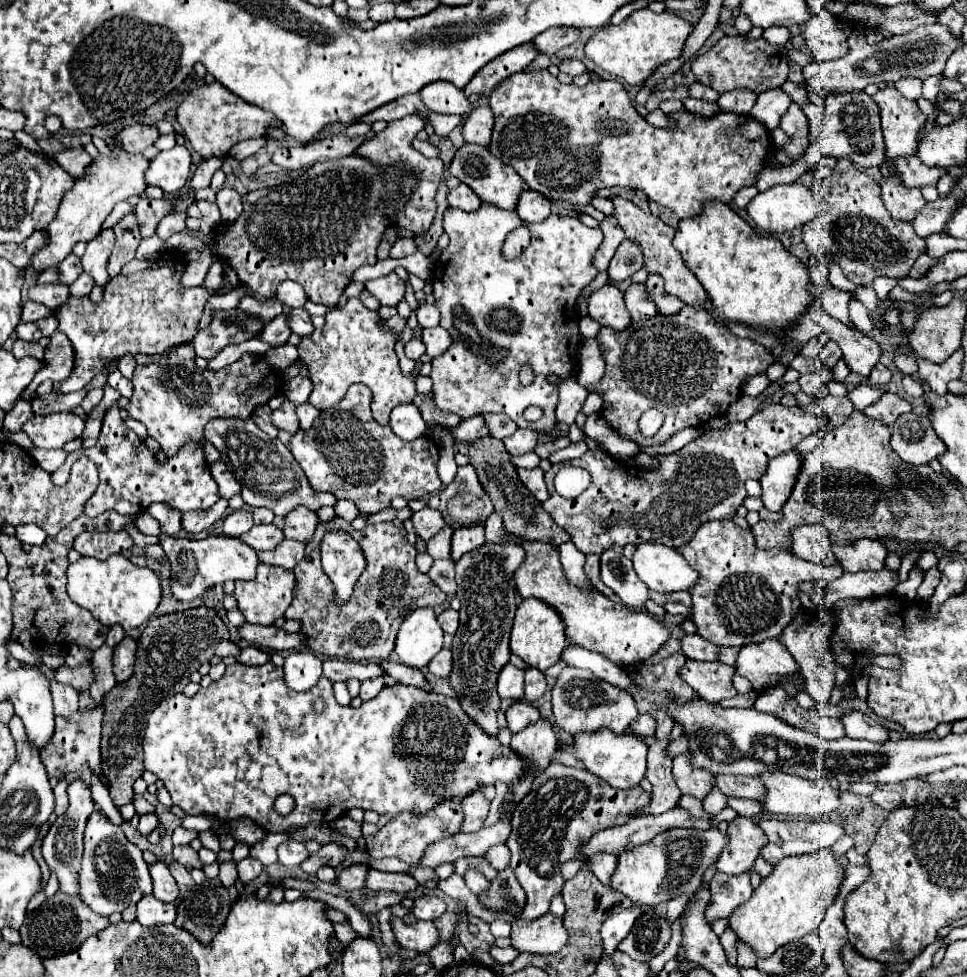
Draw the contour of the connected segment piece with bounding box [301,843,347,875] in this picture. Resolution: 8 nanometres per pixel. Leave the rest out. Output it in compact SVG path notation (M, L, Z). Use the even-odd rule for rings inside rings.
M329 843L329 845L323 845L317 853L313 853L309 859L305 859L301 863L301 869L307 873L307 875L315 875L315 871L323 865L331 865L331 867L337 867L343 863L347 855L347 849L343 845L337 845L337 843Z

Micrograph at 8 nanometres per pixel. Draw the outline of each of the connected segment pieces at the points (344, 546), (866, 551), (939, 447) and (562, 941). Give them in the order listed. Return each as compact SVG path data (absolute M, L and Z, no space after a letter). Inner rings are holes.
M327 531L321 541L321 565L335 587L335 605L345 605L357 579L367 567L367 559L359 543L345 531Z
M861 539L851 545L831 543L831 549L835 549L835 557L839 557L844 572L881 571L885 567L887 547L881 541Z
M903 413L899 421L895 421L891 447L901 461L911 465L927 465L945 453L945 445L931 429L931 421L915 413Z
M547 913L533 923L513 923L511 945L517 951L549 955L559 953L567 945L567 929L561 919Z

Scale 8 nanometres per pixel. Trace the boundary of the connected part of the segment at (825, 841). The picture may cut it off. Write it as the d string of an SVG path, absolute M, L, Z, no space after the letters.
M759 821L759 827L767 835L767 845L761 849L761 855L769 863L777 863L787 855L815 853L819 849L831 847L837 839L845 835L845 829L839 823L831 821Z

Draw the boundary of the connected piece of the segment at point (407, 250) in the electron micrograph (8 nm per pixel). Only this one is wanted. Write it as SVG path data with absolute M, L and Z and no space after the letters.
M403 237L403 239L397 239L397 241L395 241L395 245L393 245L391 251L389 251L389 257L401 259L401 257L407 257L407 255L411 255L411 253L415 253L415 241Z

